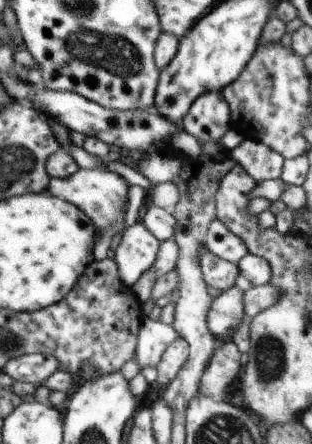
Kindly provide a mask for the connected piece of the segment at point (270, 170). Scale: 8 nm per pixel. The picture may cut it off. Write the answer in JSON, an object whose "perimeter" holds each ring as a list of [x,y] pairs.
{"perimeter":[[[245,138],[231,153],[236,163],[243,167],[256,183],[281,178],[286,160],[262,142]]]}

